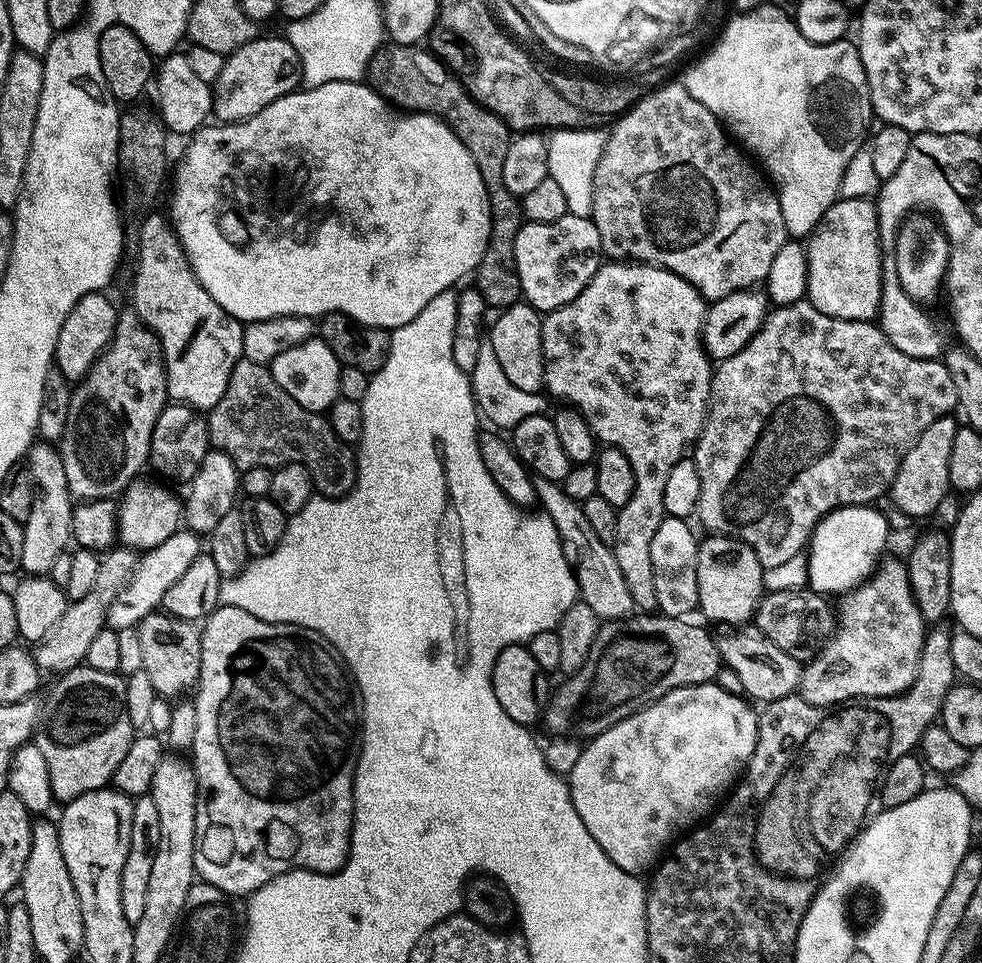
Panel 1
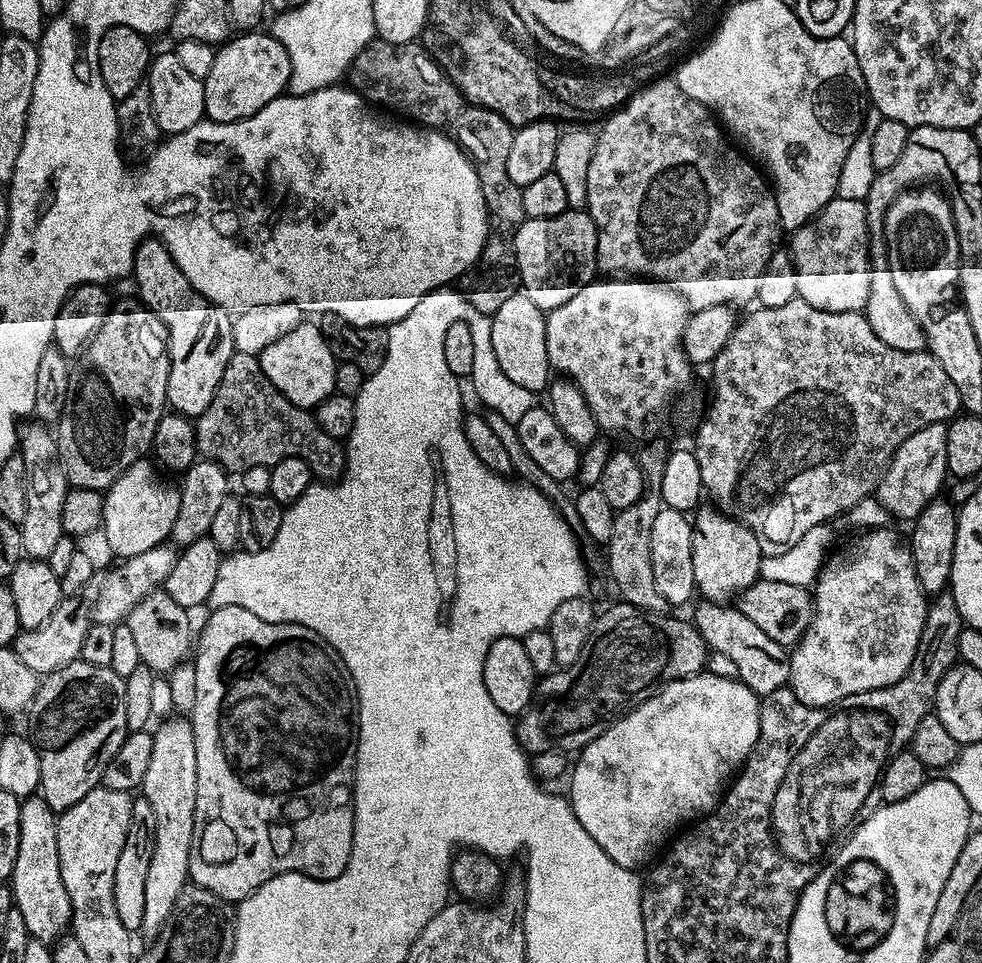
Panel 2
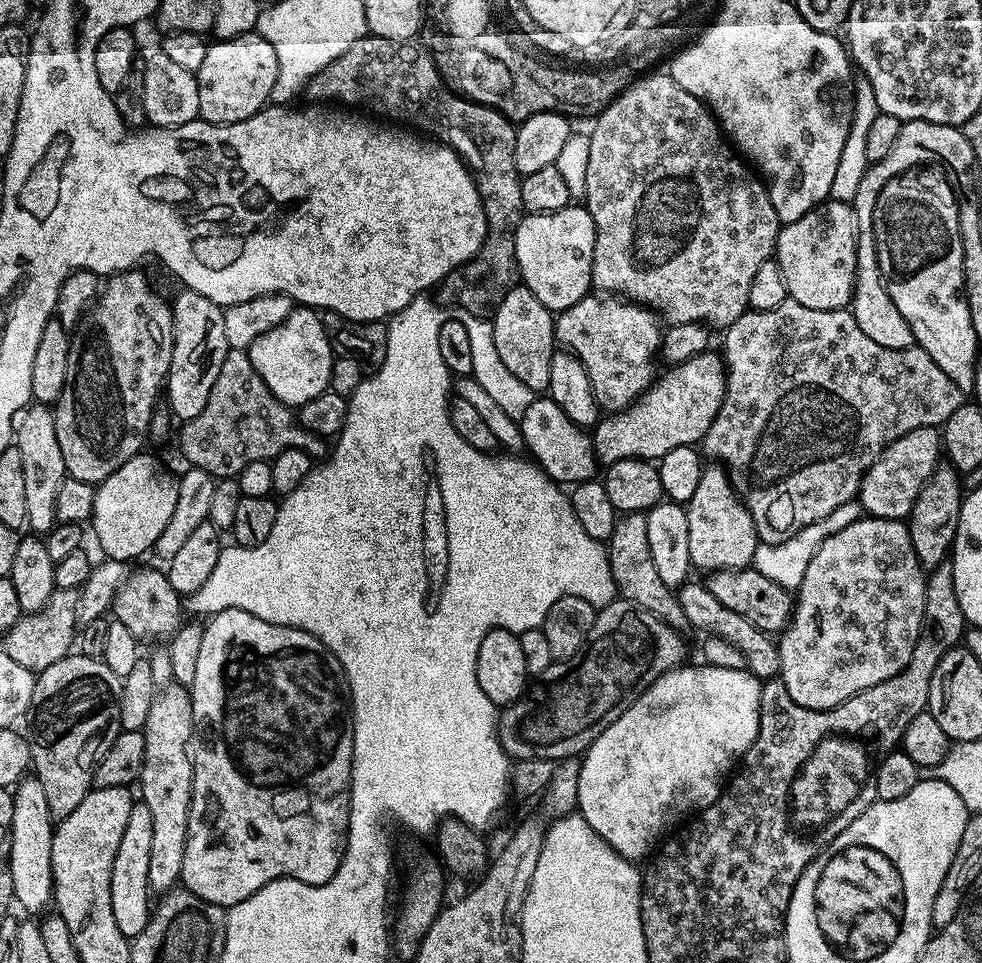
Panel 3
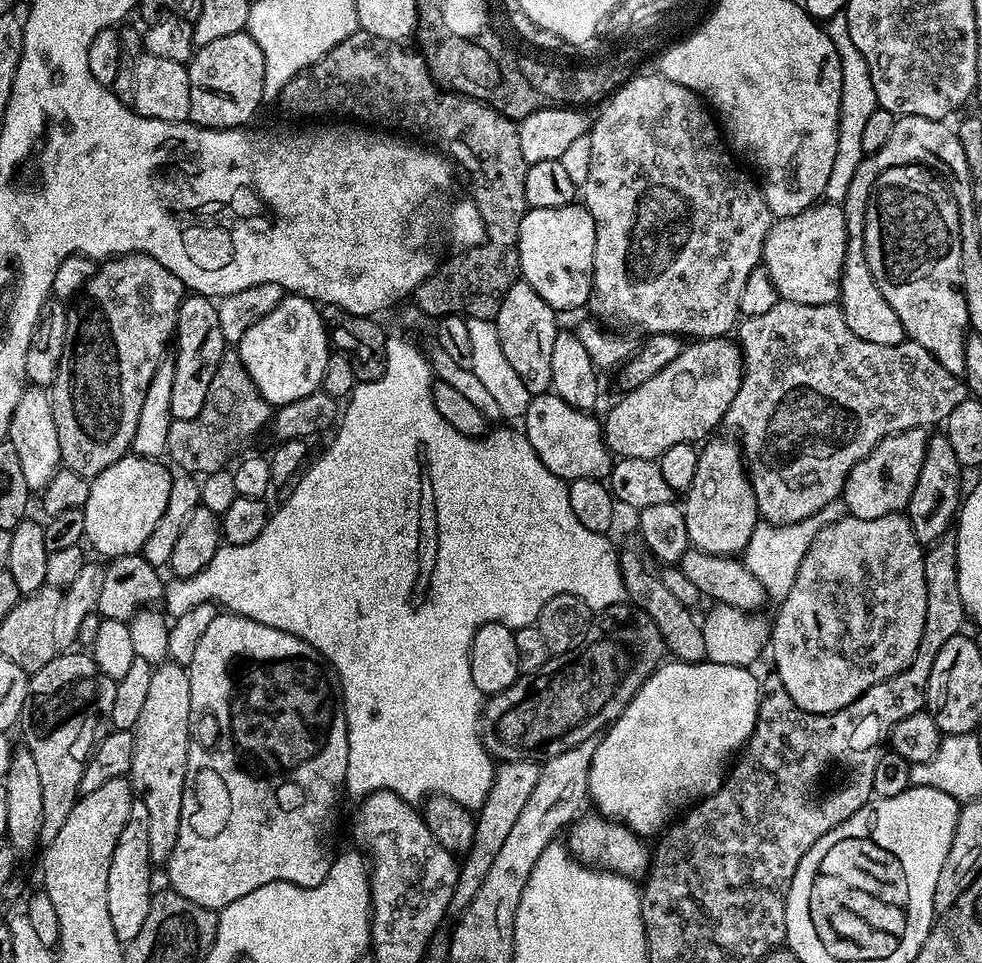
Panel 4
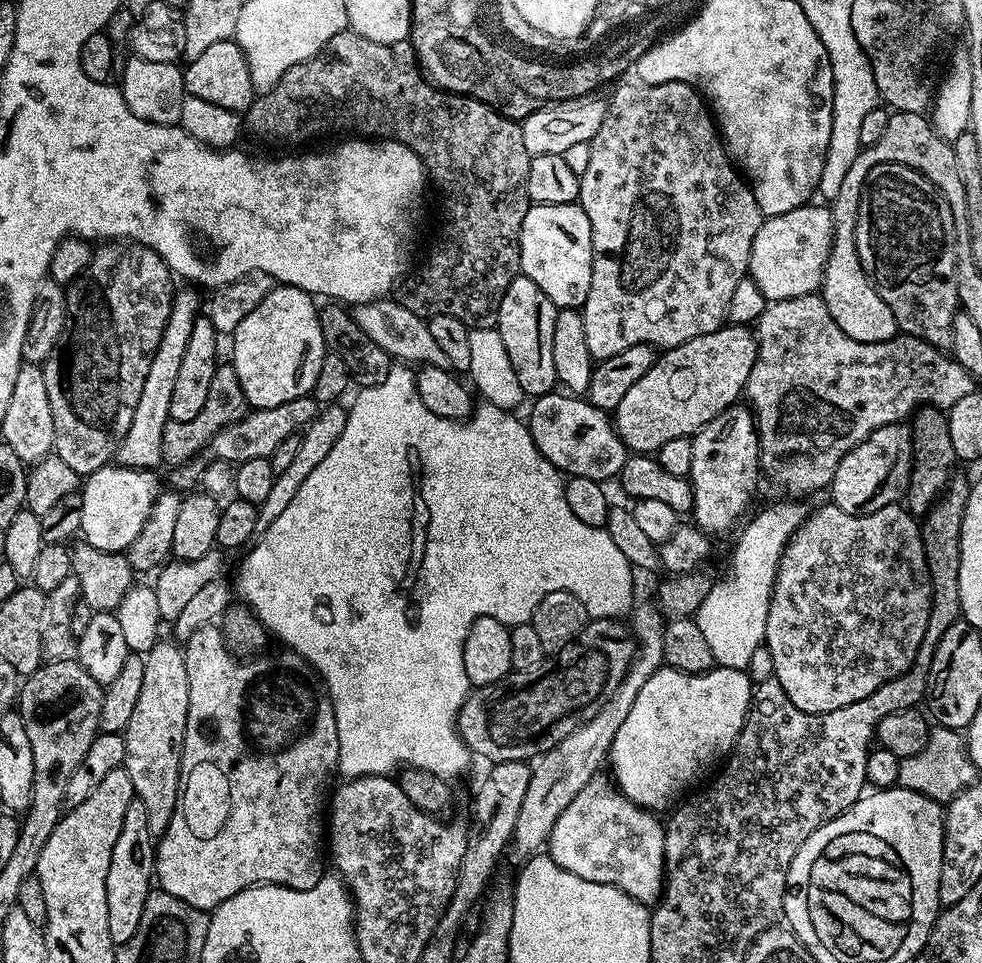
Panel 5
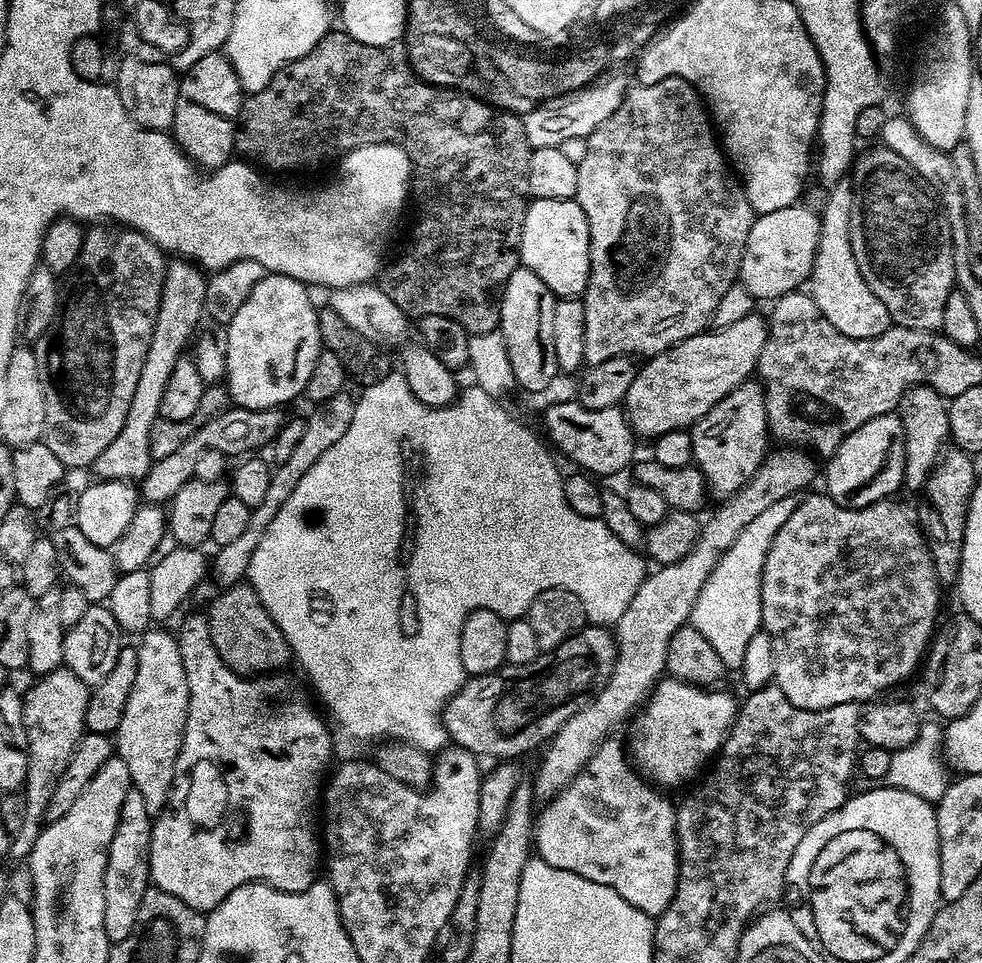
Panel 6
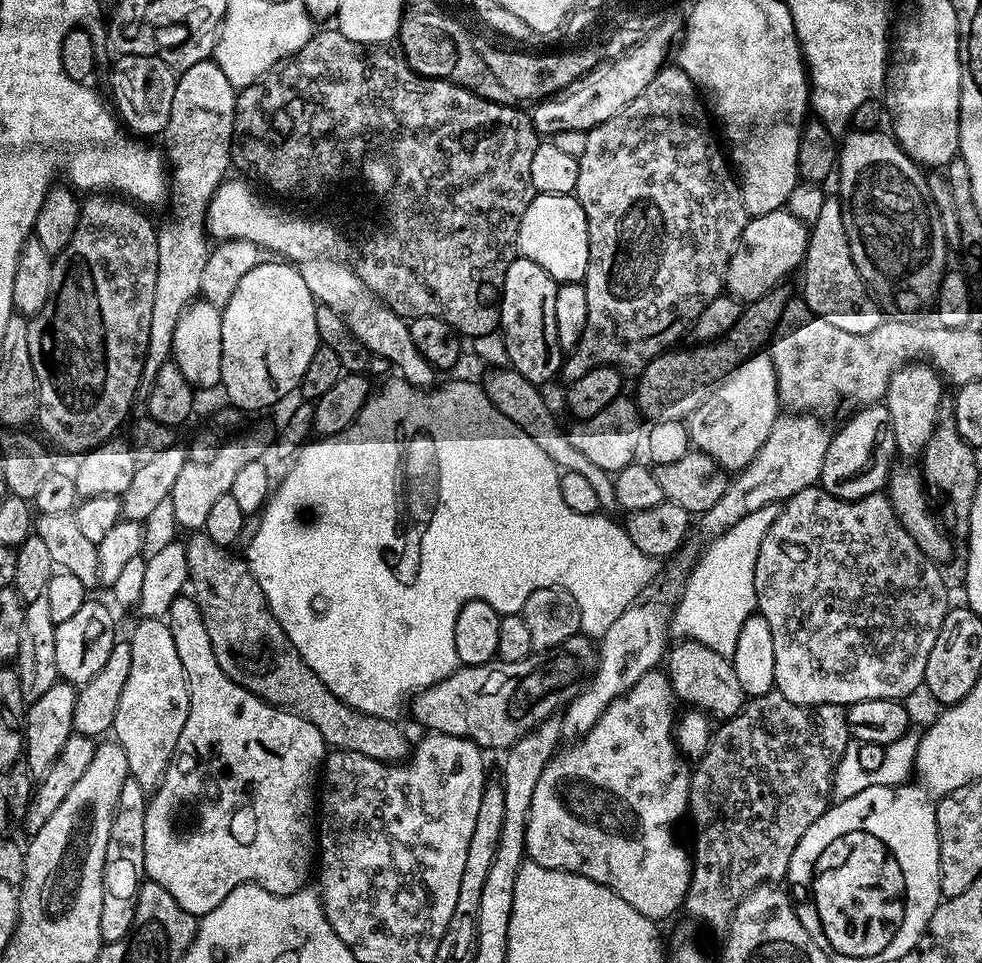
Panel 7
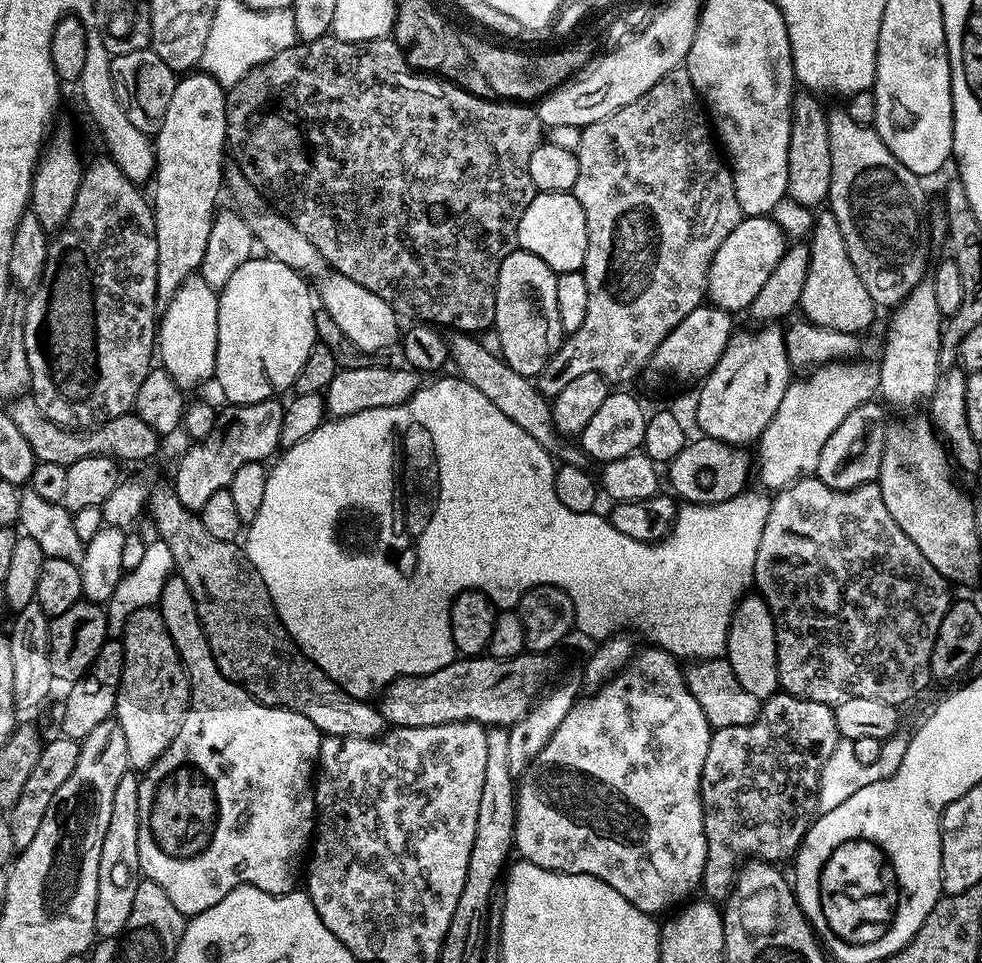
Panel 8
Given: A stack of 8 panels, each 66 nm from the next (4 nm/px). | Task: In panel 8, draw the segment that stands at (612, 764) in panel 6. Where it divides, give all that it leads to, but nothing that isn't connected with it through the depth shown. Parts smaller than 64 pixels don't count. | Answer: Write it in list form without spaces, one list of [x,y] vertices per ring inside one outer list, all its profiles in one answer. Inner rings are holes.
[[[647,646],[635,653],[632,659],[610,680],[595,689],[589,700],[581,699],[562,718],[558,730],[554,730],[554,738],[542,746],[542,754],[534,758],[534,762],[519,777],[516,790],[516,839],[515,851],[521,857],[538,866],[548,868],[552,872],[569,872],[593,876],[606,886],[618,890],[626,902],[630,902],[638,910],[649,914],[667,913],[673,906],[680,906],[693,895],[692,891],[701,887],[706,866],[706,830],[702,822],[702,798],[700,797],[700,779],[702,766],[706,762],[706,750],[710,750],[710,738],[714,731],[712,725],[706,722],[706,714],[702,714],[702,706],[698,706],[694,696],[684,681],[685,669],[681,661],[660,646]],[[532,840],[544,840],[548,848],[532,848]]]

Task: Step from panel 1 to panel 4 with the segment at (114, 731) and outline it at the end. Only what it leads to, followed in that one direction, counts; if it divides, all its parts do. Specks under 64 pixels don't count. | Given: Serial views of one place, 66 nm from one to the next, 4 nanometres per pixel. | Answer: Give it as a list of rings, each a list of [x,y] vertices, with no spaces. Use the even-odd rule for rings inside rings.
[[[64,650],[42,670],[28,677],[28,693],[22,706],[19,731],[24,731],[23,747],[38,765],[42,786],[42,830],[40,844],[54,842],[58,830],[70,818],[70,810],[80,796],[82,770],[96,745],[110,731],[116,681],[98,670],[87,651]]]

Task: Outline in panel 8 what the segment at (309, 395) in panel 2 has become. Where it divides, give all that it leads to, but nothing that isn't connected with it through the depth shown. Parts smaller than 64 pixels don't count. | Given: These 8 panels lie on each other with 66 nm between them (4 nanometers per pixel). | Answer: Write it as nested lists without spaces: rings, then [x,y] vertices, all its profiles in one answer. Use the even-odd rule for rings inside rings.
[[[253,258],[242,262],[230,282],[219,289],[217,360],[214,383],[220,387],[229,405],[253,404],[279,397],[295,385],[298,370],[306,363],[310,350],[318,341],[314,318],[318,308],[314,303],[314,292],[308,289],[309,281],[285,263],[271,258]]]

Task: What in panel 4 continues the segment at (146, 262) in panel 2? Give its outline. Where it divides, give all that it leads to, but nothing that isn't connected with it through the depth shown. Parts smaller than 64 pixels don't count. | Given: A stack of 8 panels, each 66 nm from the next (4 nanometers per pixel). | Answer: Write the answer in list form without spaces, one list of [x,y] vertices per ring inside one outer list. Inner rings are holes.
[[[190,294],[185,297],[180,304],[179,318],[177,320],[176,342],[178,348],[177,354],[174,354],[176,362],[173,393],[170,396],[170,410],[173,420],[189,420],[202,410],[202,405],[206,402],[206,394],[209,393],[210,381],[214,378],[214,373],[218,368],[218,362],[224,356],[226,345],[222,338],[222,328],[218,321],[218,312],[216,304],[207,296],[199,294]]]

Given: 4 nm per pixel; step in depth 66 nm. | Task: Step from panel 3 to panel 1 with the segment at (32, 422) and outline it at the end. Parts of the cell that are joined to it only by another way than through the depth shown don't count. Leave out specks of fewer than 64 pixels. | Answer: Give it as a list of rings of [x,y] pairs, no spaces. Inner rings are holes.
[[[36,442],[28,449],[26,470],[32,475],[32,485],[36,488],[34,506],[30,508],[30,518],[22,521],[22,569],[30,576],[47,576],[54,562],[65,555],[67,544],[72,540],[72,509],[74,497],[66,482],[66,466],[62,466],[59,451],[51,443]]]

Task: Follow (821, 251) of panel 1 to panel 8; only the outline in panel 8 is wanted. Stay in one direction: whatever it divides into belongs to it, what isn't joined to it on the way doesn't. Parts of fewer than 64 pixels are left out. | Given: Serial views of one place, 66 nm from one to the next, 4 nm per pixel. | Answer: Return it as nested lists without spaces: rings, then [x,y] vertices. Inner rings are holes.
[[[771,215],[744,216],[739,226],[730,230],[730,234],[726,234],[725,242],[722,242],[722,246],[715,252],[711,266],[708,267],[706,296],[709,303],[731,314],[748,310],[754,298],[757,298],[758,292],[762,290],[762,286],[765,285],[766,278],[782,258],[786,249],[784,240],[786,241],[786,233],[780,229],[780,225],[772,219]]]

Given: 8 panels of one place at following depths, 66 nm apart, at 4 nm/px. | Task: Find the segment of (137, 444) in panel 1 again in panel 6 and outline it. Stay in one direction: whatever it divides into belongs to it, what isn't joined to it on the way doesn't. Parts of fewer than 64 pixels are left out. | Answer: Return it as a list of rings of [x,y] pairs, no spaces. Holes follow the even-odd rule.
[[[96,222],[84,233],[78,262],[63,273],[56,323],[35,341],[34,351],[42,394],[46,394],[48,429],[42,442],[58,454],[65,469],[91,469],[98,454],[102,454],[102,450],[106,450],[106,446],[110,446],[122,431],[126,410],[130,410],[130,398],[134,398],[134,389],[138,386],[138,374],[142,374],[142,362],[146,362],[150,334],[154,334],[154,318],[158,318],[160,309],[165,267],[165,253],[141,232],[115,222]]]

